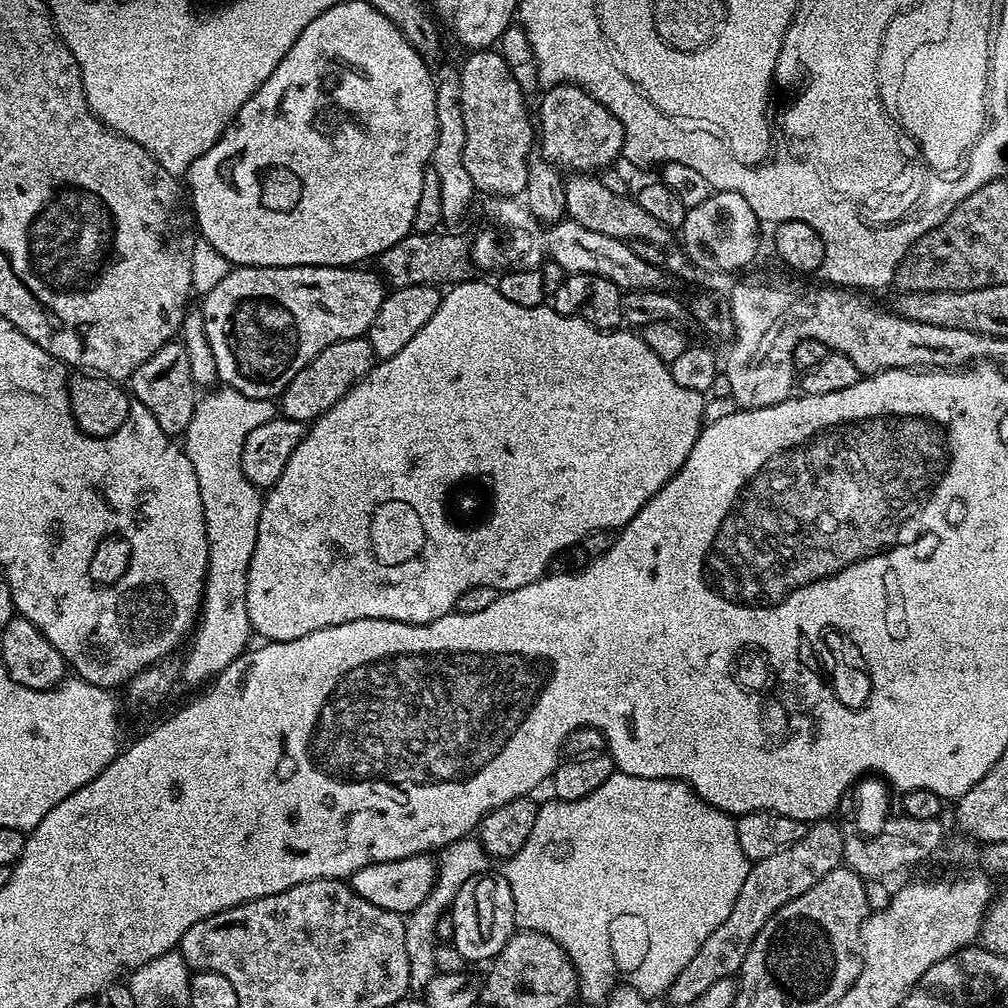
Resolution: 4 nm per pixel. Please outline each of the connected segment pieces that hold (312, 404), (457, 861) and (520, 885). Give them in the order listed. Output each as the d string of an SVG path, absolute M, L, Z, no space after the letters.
M366 338L339 340L326 346L305 368L294 374L290 386L286 386L286 390L279 397L279 411L286 419L301 422L318 419L322 414L326 414L326 410L333 408L372 369L373 363L372 347Z
M465 838L463 840L455 840L452 844L447 844L444 848L439 849L438 859L436 860L436 881L426 902L422 902L422 906L418 906L413 912L407 913L404 916L404 929L406 930L406 958L410 958L410 982L408 983L409 989L423 990L430 982L428 976L428 940L437 940L436 938L436 923L438 918L442 915L442 908L440 904L444 906L451 905L452 899L456 896L456 890L458 882L468 880L470 877L477 875L481 870L489 867L490 857L485 852L484 847L480 845L479 839Z
M619 770L612 773L598 790L586 794L581 800L549 799L549 804L541 803L536 810L534 830L530 830L530 838L514 855L503 861L502 874L509 880L508 885L514 894L516 907L516 924L521 929L530 932L541 932L554 938L568 952L572 965L576 967L576 977L580 979L579 999L589 1000L592 1004L603 1005L612 995L616 984L616 968L626 975L632 976L631 987L649 998L667 993L668 987L682 974L686 962L698 954L702 942L726 922L738 899L739 890L746 880L750 861L742 846L738 842L736 833L736 820L731 815L714 806L698 795L698 793L685 784L683 780L659 780L658 778L638 778L634 774L626 774Z

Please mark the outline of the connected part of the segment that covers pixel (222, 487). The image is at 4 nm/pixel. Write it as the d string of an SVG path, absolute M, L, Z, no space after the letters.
M216 386L199 397L194 418L190 418L190 426L183 434L184 453L190 458L190 466L194 466L194 474L198 474L198 494L202 494L208 539L208 577L204 579L202 615L199 617L198 627L191 641L192 649L189 650L188 656L183 657L182 680L185 685L187 683L203 685L219 676L222 670L226 670L226 666L230 666L230 662L238 660L246 651L249 647L248 639L253 639L250 618L246 614L246 578L250 570L250 558L254 554L254 542L258 542L258 522L262 514L264 496L261 489L253 485L243 473L240 459L247 435L277 416L278 408L272 400L246 398L246 394L238 390L227 386Z

